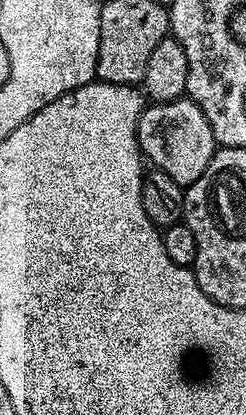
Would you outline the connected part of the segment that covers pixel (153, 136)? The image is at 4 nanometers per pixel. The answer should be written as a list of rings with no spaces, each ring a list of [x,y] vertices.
[[[180,98],[144,107],[139,119],[139,150],[158,171],[186,186],[205,174],[217,151],[217,141],[203,111],[190,98]]]

